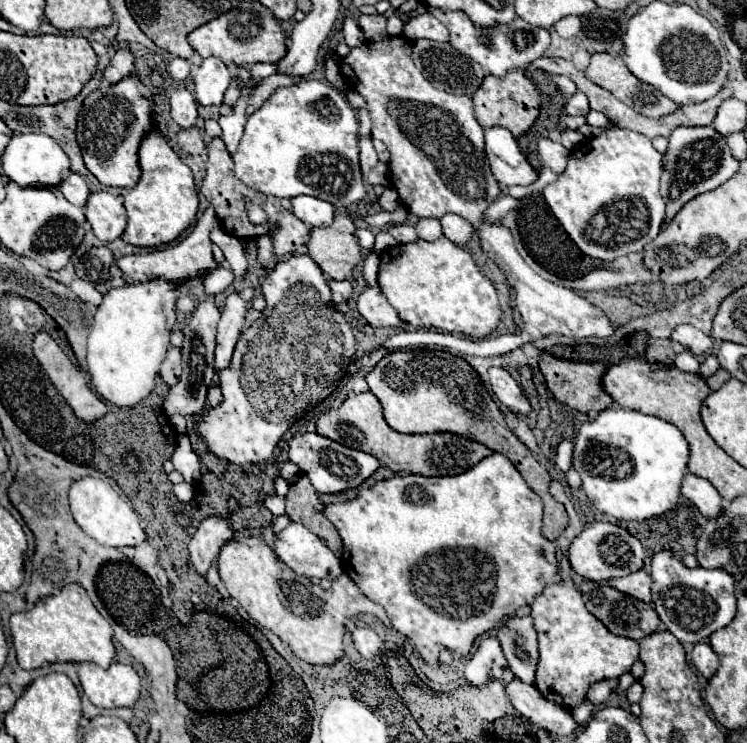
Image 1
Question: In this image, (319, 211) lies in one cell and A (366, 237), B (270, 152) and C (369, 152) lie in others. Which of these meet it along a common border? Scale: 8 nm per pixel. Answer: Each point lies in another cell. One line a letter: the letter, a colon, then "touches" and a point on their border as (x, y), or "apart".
A: apart
B: touches (317, 198)
C: apart

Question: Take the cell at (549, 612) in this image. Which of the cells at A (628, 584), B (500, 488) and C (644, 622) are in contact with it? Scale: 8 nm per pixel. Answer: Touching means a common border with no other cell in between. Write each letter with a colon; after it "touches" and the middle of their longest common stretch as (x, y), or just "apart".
A: apart
B: touches (544, 589)
C: touches (601, 621)

